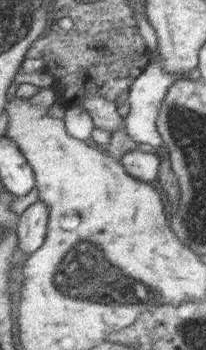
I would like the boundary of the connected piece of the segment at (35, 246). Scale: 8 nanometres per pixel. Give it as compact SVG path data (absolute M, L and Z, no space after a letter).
M38 200L19 215L17 221L18 249L23 257L36 252L44 243L48 229L49 207Z

